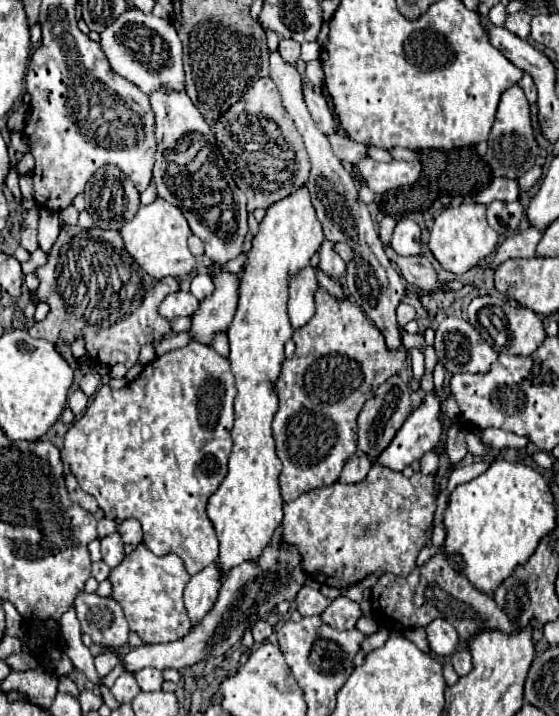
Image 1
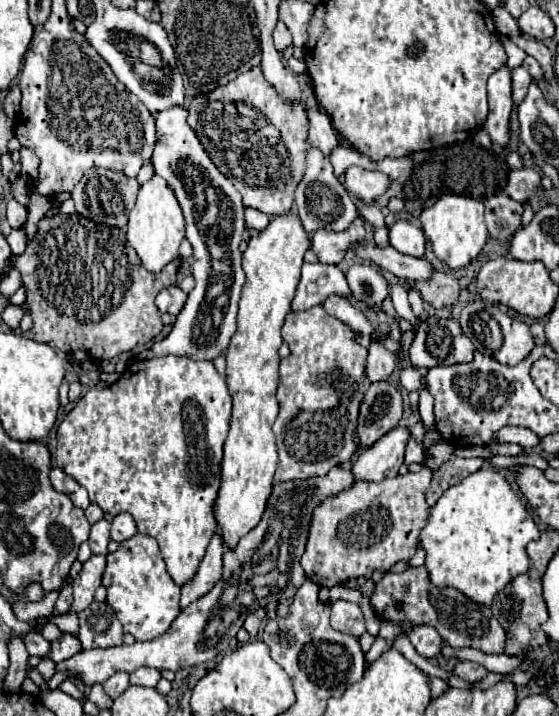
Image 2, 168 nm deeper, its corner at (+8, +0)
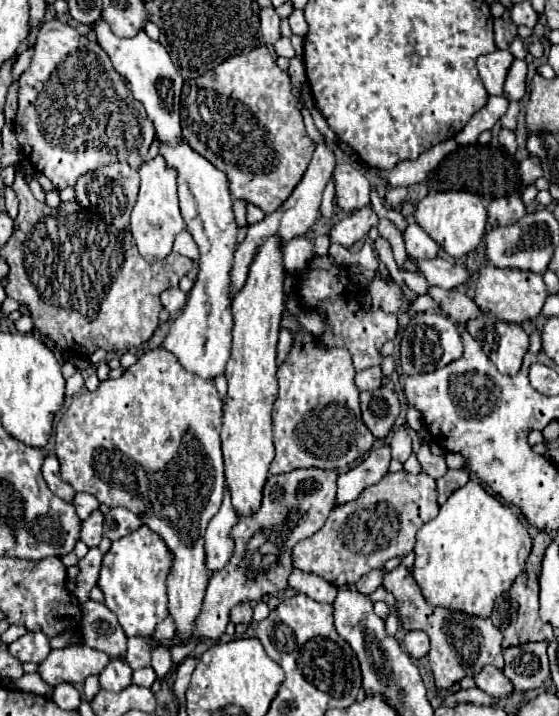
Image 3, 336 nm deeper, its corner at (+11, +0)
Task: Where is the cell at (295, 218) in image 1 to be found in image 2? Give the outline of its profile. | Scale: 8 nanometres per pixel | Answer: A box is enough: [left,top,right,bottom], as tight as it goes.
[213,210,311,550]

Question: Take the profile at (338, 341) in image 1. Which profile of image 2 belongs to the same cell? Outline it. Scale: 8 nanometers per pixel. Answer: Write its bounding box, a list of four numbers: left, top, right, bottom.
[273,304,371,484]

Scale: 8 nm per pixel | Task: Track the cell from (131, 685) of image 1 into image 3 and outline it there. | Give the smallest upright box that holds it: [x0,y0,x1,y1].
[100,658,132,692]

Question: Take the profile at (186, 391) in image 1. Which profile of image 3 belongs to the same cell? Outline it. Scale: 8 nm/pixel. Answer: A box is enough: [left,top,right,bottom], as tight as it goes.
[56,348,224,640]

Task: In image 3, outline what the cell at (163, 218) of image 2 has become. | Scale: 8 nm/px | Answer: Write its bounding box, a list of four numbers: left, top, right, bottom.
[128,154,186,262]

